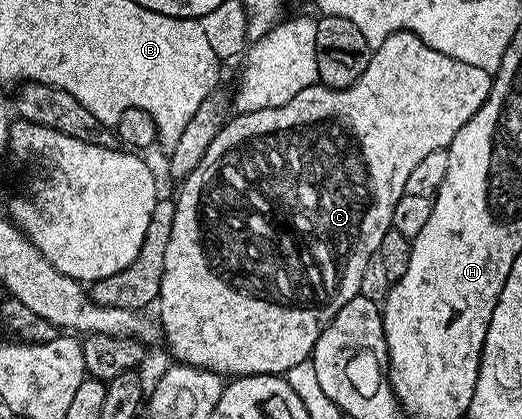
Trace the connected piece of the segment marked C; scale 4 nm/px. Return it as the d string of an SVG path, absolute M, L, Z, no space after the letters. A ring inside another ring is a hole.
M392 32L390 38L386 38L386 42L382 42L382 46L378 46L373 51L366 70L362 70L362 78L358 78L348 88L325 88L323 84L317 82L312 87L294 95L294 98L291 98L281 108L254 110L253 113L233 115L221 128L220 133L216 135L214 142L210 142L210 150L206 150L202 162L198 162L194 171L179 185L180 196L175 197L174 230L170 230L170 246L166 246L166 270L162 274L162 286L160 287L160 299L158 301L160 324L164 327L164 336L168 339L169 350L177 356L175 359L179 363L188 364L191 368L204 368L207 372L218 372L224 378L285 374L292 366L298 365L298 362L309 359L322 330L334 318L334 314L338 314L338 310L342 310L342 306L346 306L346 302L350 302L352 296L360 295L360 283L362 282L362 274L366 270L366 262L370 262L370 258L379 253L382 238L386 238L388 229L392 227L394 206L398 206L398 198L404 196L406 178L410 178L414 166L418 166L418 162L422 162L422 158L426 158L426 154L430 154L439 148L447 148L452 143L454 134L458 134L458 130L462 130L462 126L466 126L466 122L470 122L470 118L474 118L474 114L483 106L490 94L492 78L493 73L478 70L478 66L470 66L466 62L458 62L454 58L426 46L426 42L422 42L422 38L418 38L412 32Z

